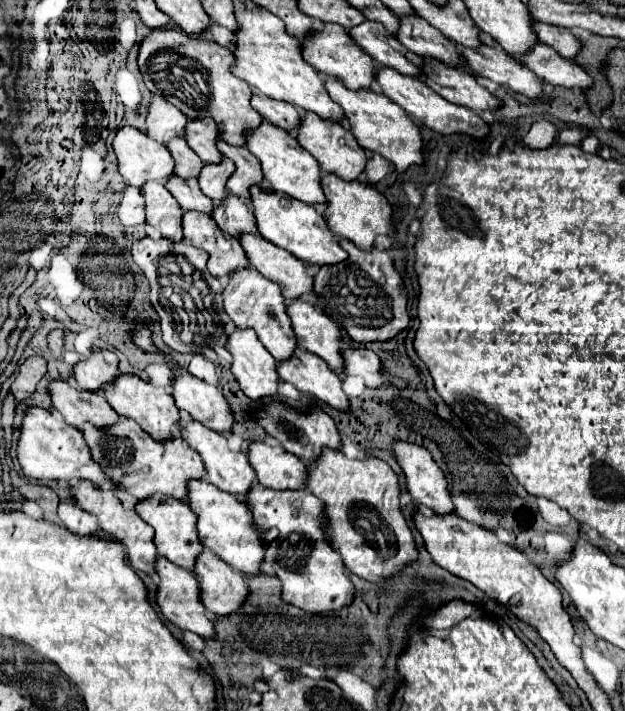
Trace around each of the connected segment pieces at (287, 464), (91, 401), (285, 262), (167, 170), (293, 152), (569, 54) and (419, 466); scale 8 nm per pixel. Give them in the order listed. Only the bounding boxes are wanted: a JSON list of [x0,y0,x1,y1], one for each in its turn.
[[247,440,307,490],[49,380,117,428],[239,234,313,302],[113,126,173,188],[245,120,325,204],[533,22,579,58],[391,440,455,514]]

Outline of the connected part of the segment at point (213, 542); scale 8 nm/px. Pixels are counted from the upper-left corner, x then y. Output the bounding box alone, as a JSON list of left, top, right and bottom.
[187,480,277,574]

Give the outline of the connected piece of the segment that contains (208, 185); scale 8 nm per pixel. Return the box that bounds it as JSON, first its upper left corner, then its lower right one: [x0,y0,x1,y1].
[197,158,235,202]

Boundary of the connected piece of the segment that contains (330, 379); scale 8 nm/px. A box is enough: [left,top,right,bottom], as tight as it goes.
[277,348,349,410]

